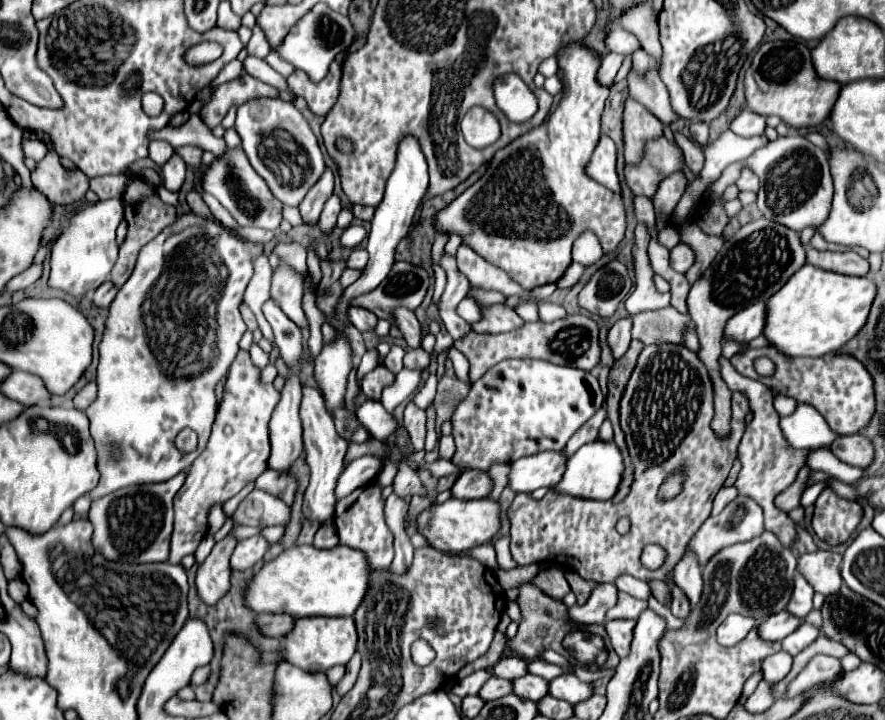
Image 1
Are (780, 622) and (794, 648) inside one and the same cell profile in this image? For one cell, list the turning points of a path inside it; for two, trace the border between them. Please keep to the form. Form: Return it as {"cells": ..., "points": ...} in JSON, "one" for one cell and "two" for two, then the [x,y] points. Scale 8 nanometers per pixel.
{"cells":"two","points":[[781,642],[783,641],[783,639],[785,639],[785,637],[787,637],[787,635],[791,635],[791,633],[794,633],[803,623]]}

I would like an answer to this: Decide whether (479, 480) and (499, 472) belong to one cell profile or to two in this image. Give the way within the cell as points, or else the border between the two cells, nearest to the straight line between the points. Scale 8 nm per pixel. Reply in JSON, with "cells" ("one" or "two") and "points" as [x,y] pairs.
{"cells":"two","points":[[488,471],[489,475],[491,476],[491,479],[493,480],[493,490],[491,491],[491,494],[488,496],[488,498]]}

